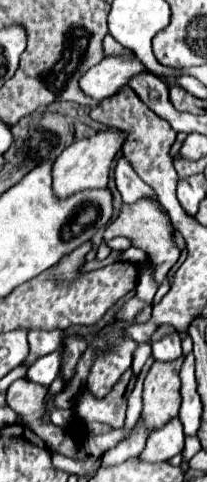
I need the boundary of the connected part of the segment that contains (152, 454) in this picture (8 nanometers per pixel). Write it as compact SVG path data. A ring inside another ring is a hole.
M175 417L173 421L169 421L169 425L165 425L163 429L157 429L155 433L149 435L147 445L139 453L139 457L141 457L141 461L147 461L147 463L167 461L169 457L179 455L183 451L183 443L185 443L183 425Z

